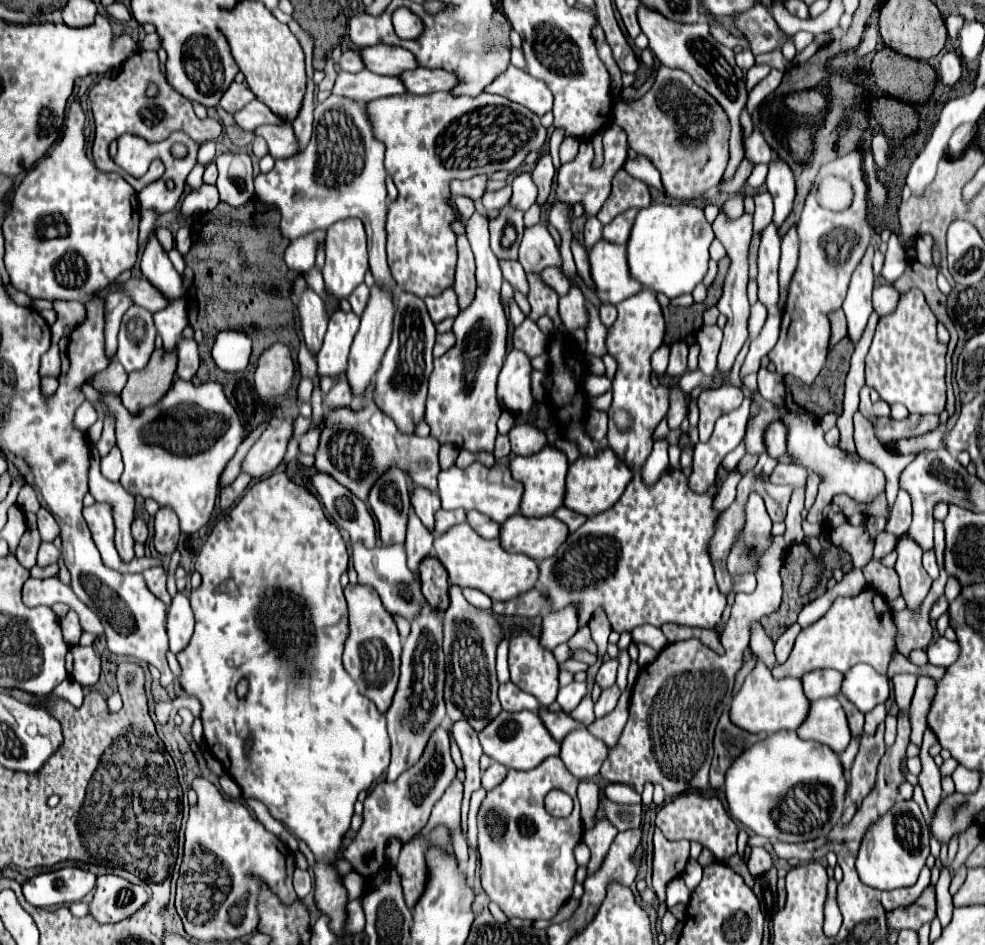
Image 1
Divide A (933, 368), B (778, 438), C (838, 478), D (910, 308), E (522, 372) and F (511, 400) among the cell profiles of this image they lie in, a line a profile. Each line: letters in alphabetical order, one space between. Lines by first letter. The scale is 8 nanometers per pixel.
A D
B
C
E F

